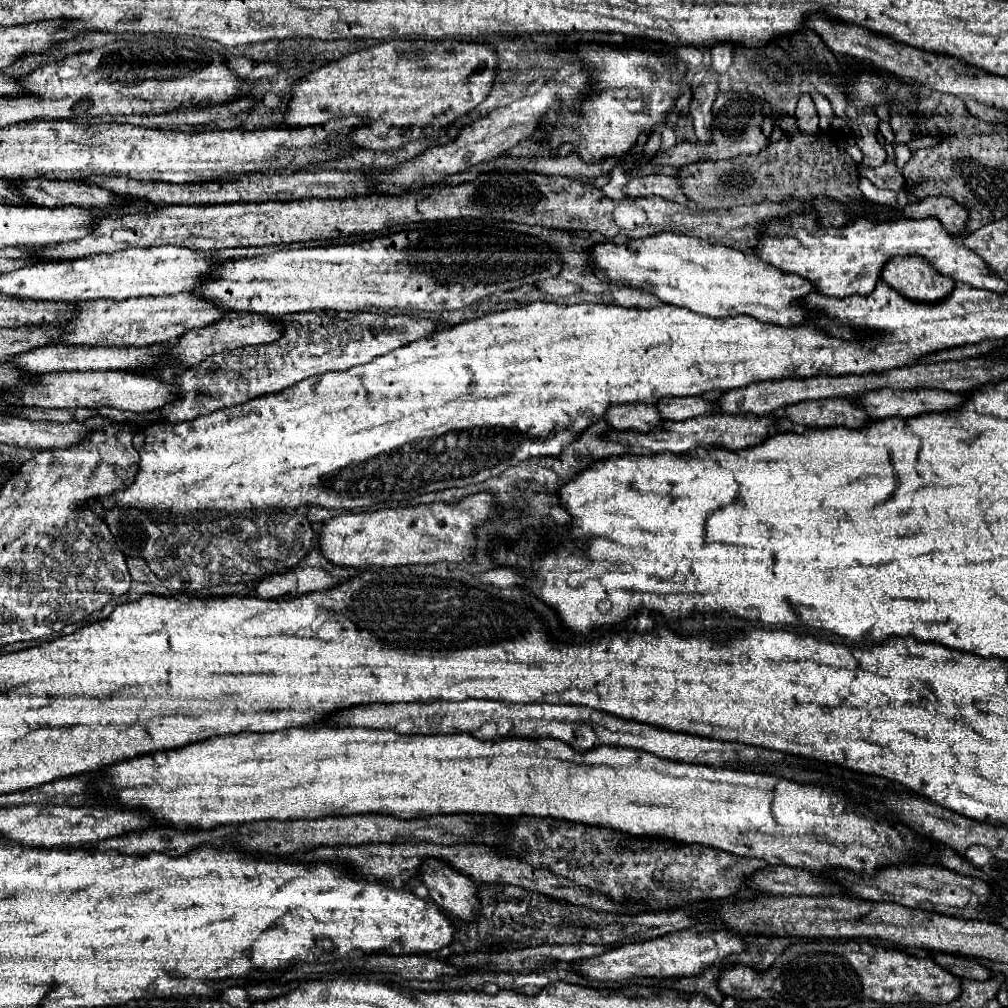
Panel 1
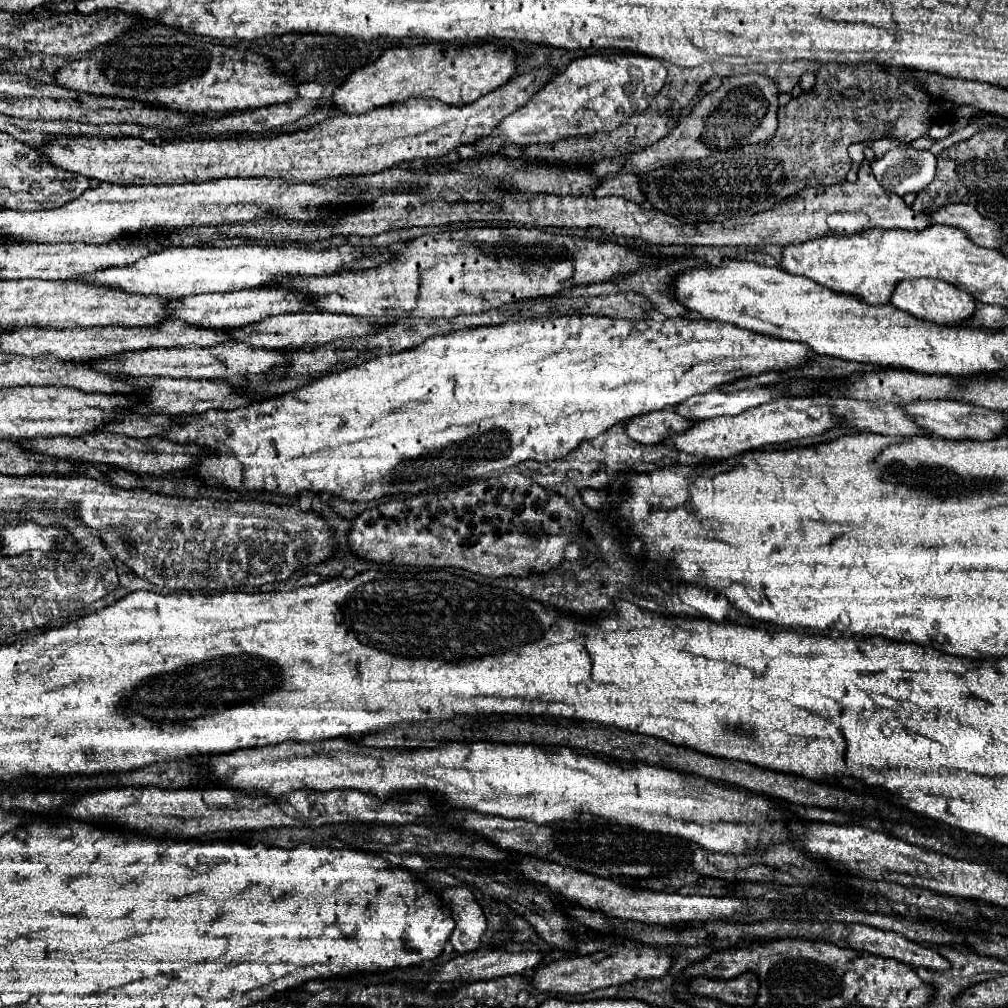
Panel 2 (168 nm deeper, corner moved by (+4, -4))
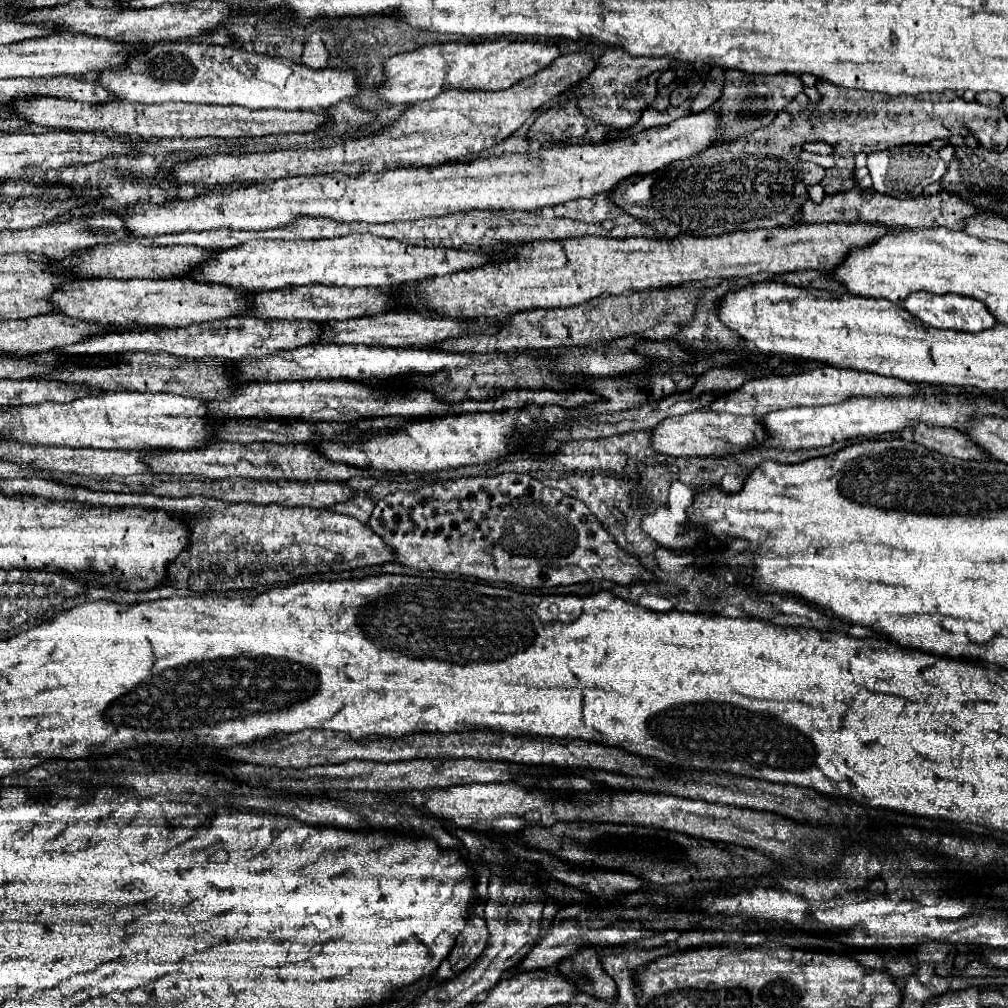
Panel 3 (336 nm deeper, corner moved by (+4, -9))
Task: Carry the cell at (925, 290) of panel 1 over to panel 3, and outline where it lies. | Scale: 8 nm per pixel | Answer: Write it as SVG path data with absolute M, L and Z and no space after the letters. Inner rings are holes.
M917 292L905 298L905 310L917 316L923 324L933 328L947 328L957 332L981 332L993 328L997 320L985 304L967 296L935 296L929 292Z

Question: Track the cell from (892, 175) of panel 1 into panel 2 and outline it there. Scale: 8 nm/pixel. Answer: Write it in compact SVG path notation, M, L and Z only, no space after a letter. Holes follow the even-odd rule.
M907 145L891 149L883 159L871 163L883 189L901 197L927 187L935 177L935 165L937 161L929 151L917 151Z

